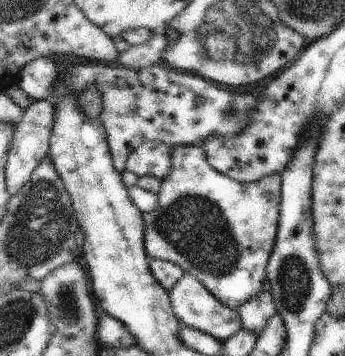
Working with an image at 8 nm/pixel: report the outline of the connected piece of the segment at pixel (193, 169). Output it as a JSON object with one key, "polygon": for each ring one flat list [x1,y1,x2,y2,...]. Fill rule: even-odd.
{"polygon":[[203,145,176,146,171,173,162,181,155,209,142,213,144,244,149,260,162,259,177,264,199,280,223,305,237,310,266,288,266,265,276,242,282,175,269,174,254,182,240,182,213,169]]}

